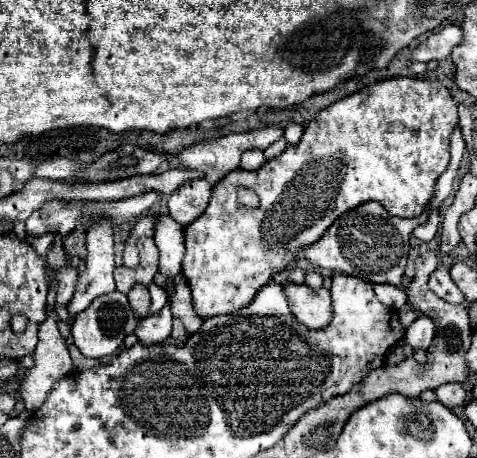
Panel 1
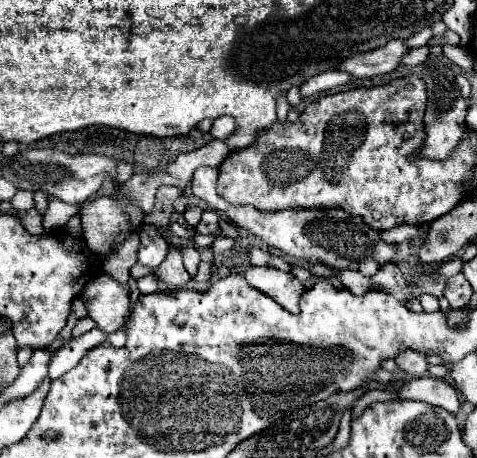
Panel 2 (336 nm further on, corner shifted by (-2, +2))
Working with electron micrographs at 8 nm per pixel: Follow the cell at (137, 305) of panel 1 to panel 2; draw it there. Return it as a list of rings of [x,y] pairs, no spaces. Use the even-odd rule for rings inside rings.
[[[144,276],[136,280],[136,286],[140,290],[140,294],[152,294],[158,290],[158,280],[154,276]]]

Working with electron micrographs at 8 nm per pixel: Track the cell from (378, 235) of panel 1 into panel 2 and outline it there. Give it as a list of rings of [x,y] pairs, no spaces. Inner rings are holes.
[[[206,166],[198,168],[192,178],[192,194],[210,204],[212,210],[226,212],[226,216],[236,226],[248,230],[282,254],[326,264],[336,270],[358,270],[364,276],[374,276],[382,264],[392,262],[396,256],[396,246],[384,242],[380,238],[380,232],[368,226],[360,216],[352,216],[344,210],[282,210],[270,214],[260,212],[254,206],[234,206],[218,194],[216,180],[218,170]]]

